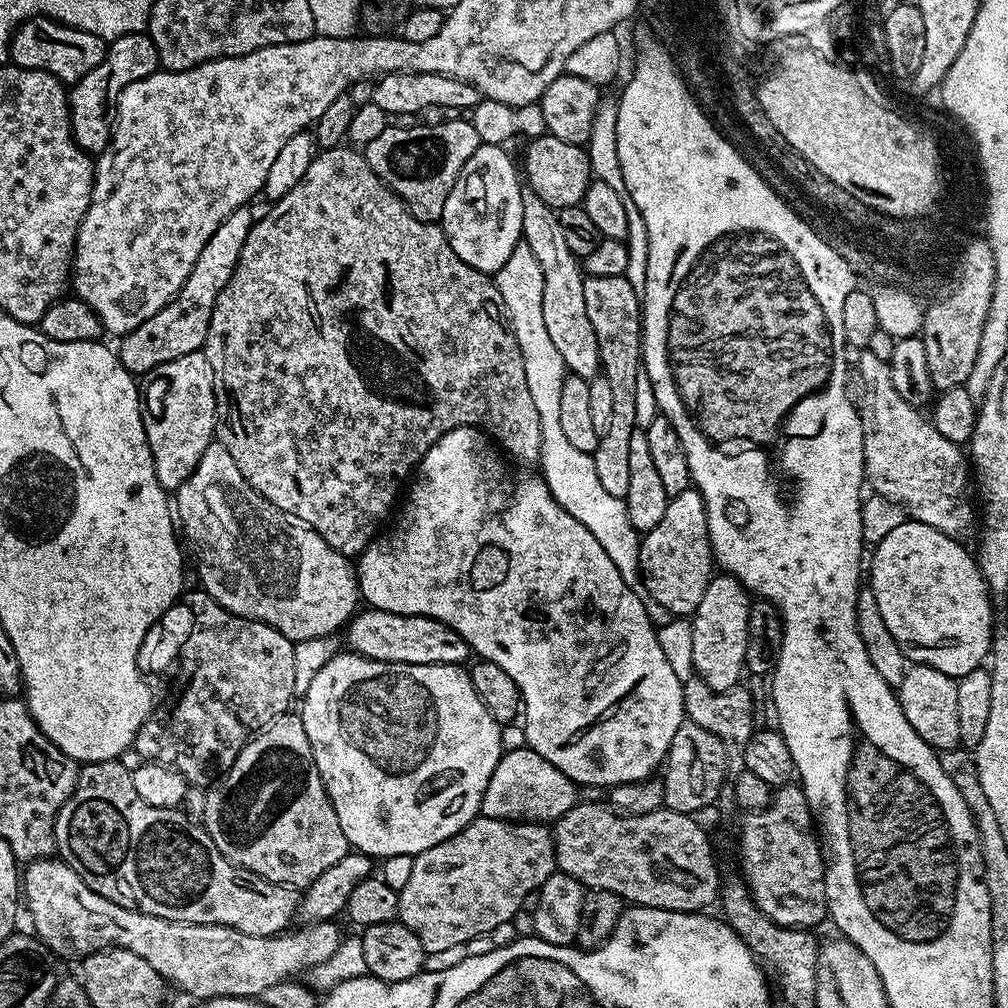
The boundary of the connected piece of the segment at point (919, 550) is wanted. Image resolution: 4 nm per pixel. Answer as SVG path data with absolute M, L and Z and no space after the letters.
M908 518L886 534L873 549L868 586L877 599L878 610L905 659L934 666L959 679L981 667L989 657L992 643L992 602L977 559L953 535L935 530L926 523Z

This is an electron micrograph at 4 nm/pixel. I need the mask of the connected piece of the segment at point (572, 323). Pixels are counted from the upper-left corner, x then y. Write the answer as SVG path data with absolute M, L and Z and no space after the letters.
M531 190L521 191L522 196L522 242L530 246L538 267L542 269L542 319L546 321L546 331L554 342L554 350L562 354L565 369L571 375L591 380L601 371L600 351L586 315L586 298L582 294L585 273L581 261L570 250L565 239L565 231L557 216L557 209L550 207L538 194Z

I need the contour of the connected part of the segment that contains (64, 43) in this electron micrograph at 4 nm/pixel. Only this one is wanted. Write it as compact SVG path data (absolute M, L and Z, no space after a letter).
M34 16L24 21L15 32L8 45L8 56L11 63L18 68L46 70L64 81L65 85L77 84L108 52L108 44L98 34L90 34L86 30L71 28L49 20L47 16Z

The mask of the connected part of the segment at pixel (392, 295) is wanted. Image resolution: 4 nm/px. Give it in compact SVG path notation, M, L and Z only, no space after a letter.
M352 146L323 149L313 157L309 169L306 170L306 174L301 178L301 181L281 200L275 201L270 208L272 209L261 220L259 217L253 223L250 234L246 238L246 246L242 246L238 266L234 270L230 282L222 290L222 294L218 294L214 314L210 318L210 330L206 334L206 342L202 349L210 362L210 370L214 374L214 394L216 395L215 439L222 446L226 446L226 450L230 450L230 458L234 458L234 466L238 466L238 470L242 470L242 478L246 478L246 482L250 482L250 486L254 486L254 490L258 490L258 494L265 496L269 502L281 508L293 520L308 525L322 538L326 538L326 542L330 546L334 546L334 550L338 550L349 558L356 558L359 557L364 547L371 540L376 539L381 531L380 523L387 518L388 511L392 507L394 507L393 509L397 507L396 495L399 494L400 487L402 487L402 492L406 481L415 473L420 459L426 454L426 450L430 450L430 446L434 446L434 442L438 442L438 438L442 434L467 424L479 426L509 457L512 455L514 459L521 460L524 464L535 465L539 461L540 447L542 446L542 424L538 422L538 410L534 406L534 398L530 398L530 386L526 386L526 366L522 366L522 350L518 350L518 342L512 336L511 327L502 319L504 303L502 302L502 294L496 289L495 279L489 273L474 270L474 266L466 266L466 262L462 262L462 258L458 258L458 254L454 254L443 227L439 223L427 224L418 218L414 218L414 214L410 214L407 206L386 187L382 178L378 178L378 174L374 174L374 170L370 170L363 151Z

